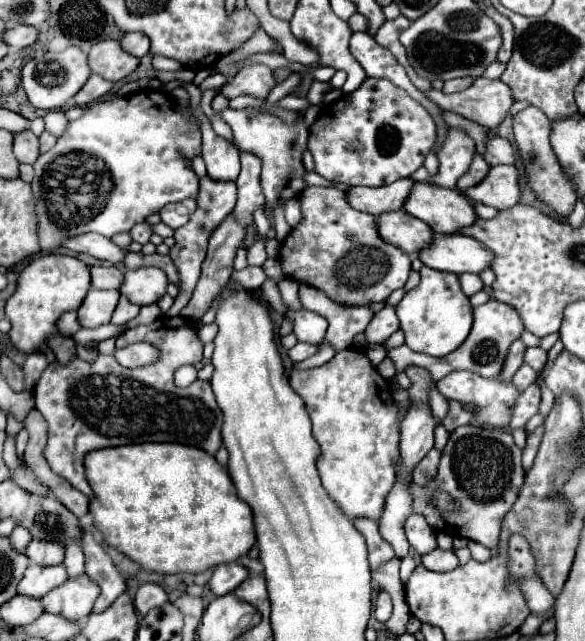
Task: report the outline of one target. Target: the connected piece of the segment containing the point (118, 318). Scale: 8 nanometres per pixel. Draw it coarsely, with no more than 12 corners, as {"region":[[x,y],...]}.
{"region":[[125,295],[113,313],[111,323],[125,325],[139,315],[133,305]]}

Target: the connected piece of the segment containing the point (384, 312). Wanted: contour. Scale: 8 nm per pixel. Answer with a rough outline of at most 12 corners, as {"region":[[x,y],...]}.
{"region":[[385,305],[365,329],[367,343],[385,345],[397,327],[395,307]]}

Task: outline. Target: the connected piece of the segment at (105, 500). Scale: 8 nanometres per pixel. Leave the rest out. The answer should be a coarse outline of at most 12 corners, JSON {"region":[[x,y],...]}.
{"region":[[203,449],[89,451],[103,543],[155,573],[255,545],[251,507]]}

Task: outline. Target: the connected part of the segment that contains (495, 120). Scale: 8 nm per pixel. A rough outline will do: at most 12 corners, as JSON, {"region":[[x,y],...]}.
{"region":[[479,77],[471,89],[425,95],[489,129],[515,103],[503,81]]}

